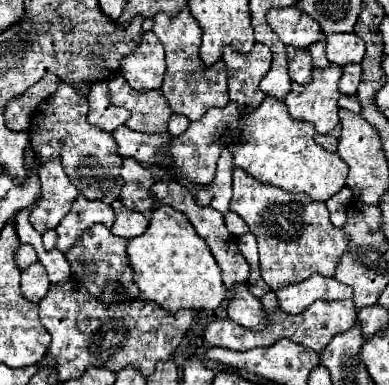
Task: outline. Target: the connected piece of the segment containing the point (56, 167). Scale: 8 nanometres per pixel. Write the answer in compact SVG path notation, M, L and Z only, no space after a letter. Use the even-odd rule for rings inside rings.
M48 160L40 164L42 200L30 212L30 224L42 234L48 228L56 228L60 220L70 212L74 198L78 196L76 186L68 180L60 160Z

